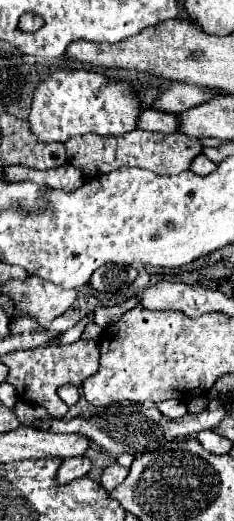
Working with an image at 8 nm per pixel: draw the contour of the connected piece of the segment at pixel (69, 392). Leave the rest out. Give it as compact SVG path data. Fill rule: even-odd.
M66 384L66 386L60 386L58 388L58 394L60 394L60 398L68 404L68 406L74 406L76 402L78 402L78 398L80 398L80 394L78 394L78 386L76 384Z

